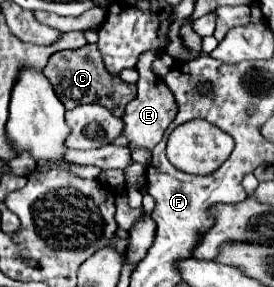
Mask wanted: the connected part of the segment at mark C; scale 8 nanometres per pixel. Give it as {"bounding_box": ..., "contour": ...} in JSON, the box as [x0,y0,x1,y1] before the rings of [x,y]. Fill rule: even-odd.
{"bounding_box":[43,45,137,117],"contour":[[[85,45],[75,51],[55,53],[49,59],[43,75],[47,75],[49,83],[53,85],[55,95],[61,99],[65,109],[73,109],[83,103],[99,103],[99,105],[107,107],[115,117],[123,117],[125,105],[129,101],[133,101],[133,97],[137,95],[135,85],[129,85],[121,77],[113,77],[105,71],[105,65],[103,65],[97,45]]]}

